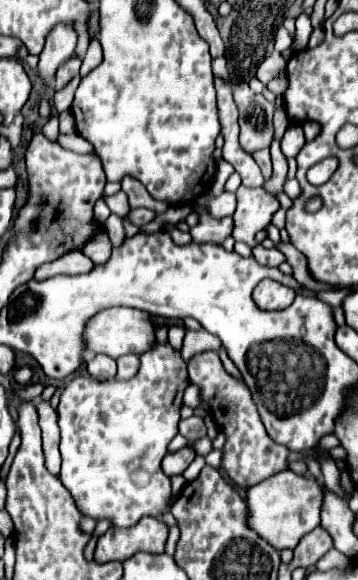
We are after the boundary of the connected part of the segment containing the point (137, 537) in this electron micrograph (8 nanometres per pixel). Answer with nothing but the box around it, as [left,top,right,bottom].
[95,518,169,562]

